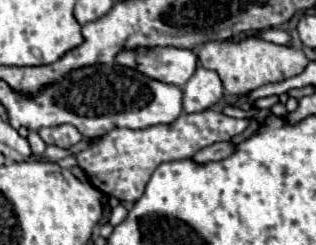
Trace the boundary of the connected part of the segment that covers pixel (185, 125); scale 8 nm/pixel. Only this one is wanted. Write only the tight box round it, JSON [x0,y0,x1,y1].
[76,110,250,202]

